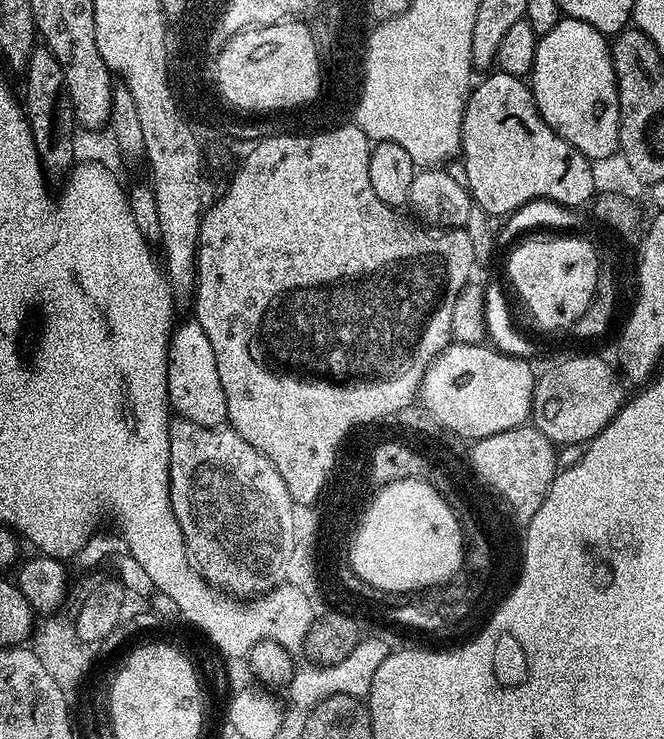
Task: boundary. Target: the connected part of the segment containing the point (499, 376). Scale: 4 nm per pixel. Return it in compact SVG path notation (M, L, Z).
M453 342L433 360L424 386L429 407L441 416L442 424L464 435L484 435L521 427L529 419L532 410L534 375L527 359L504 355L495 347L483 348L483 343L462 344Z

